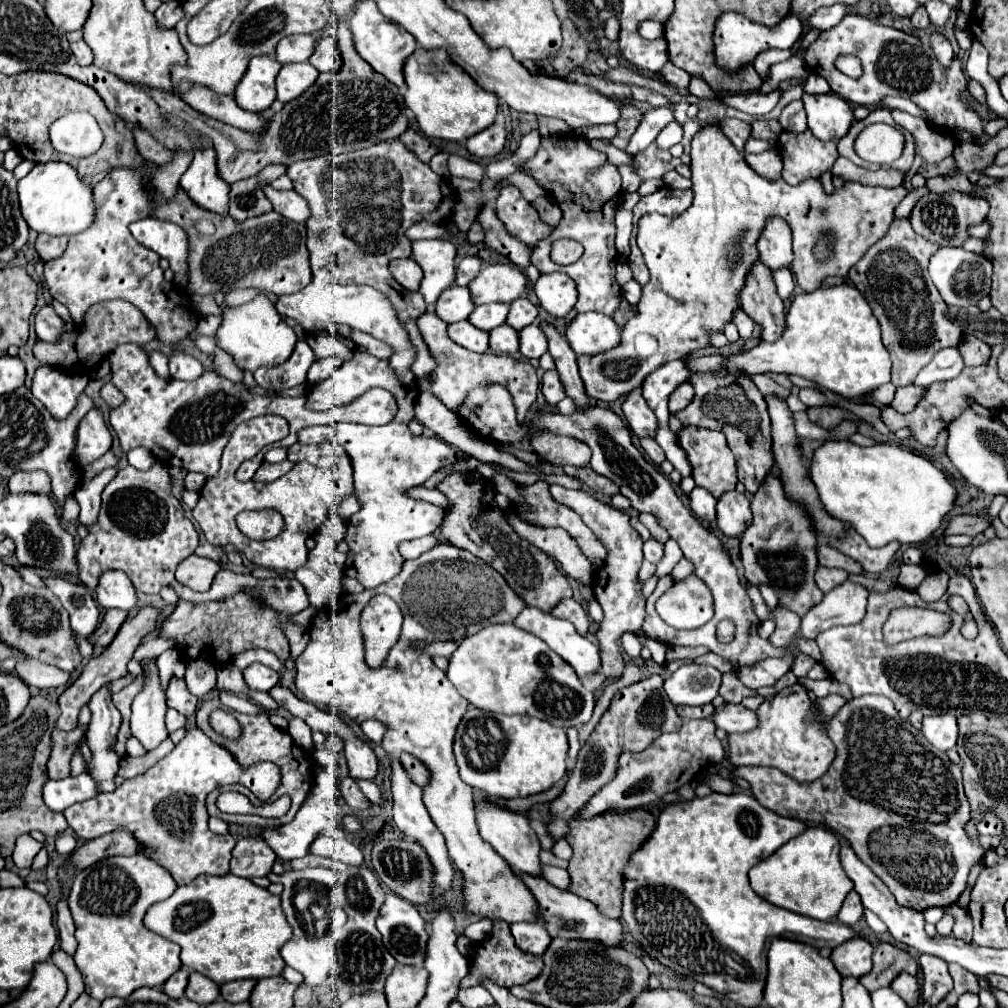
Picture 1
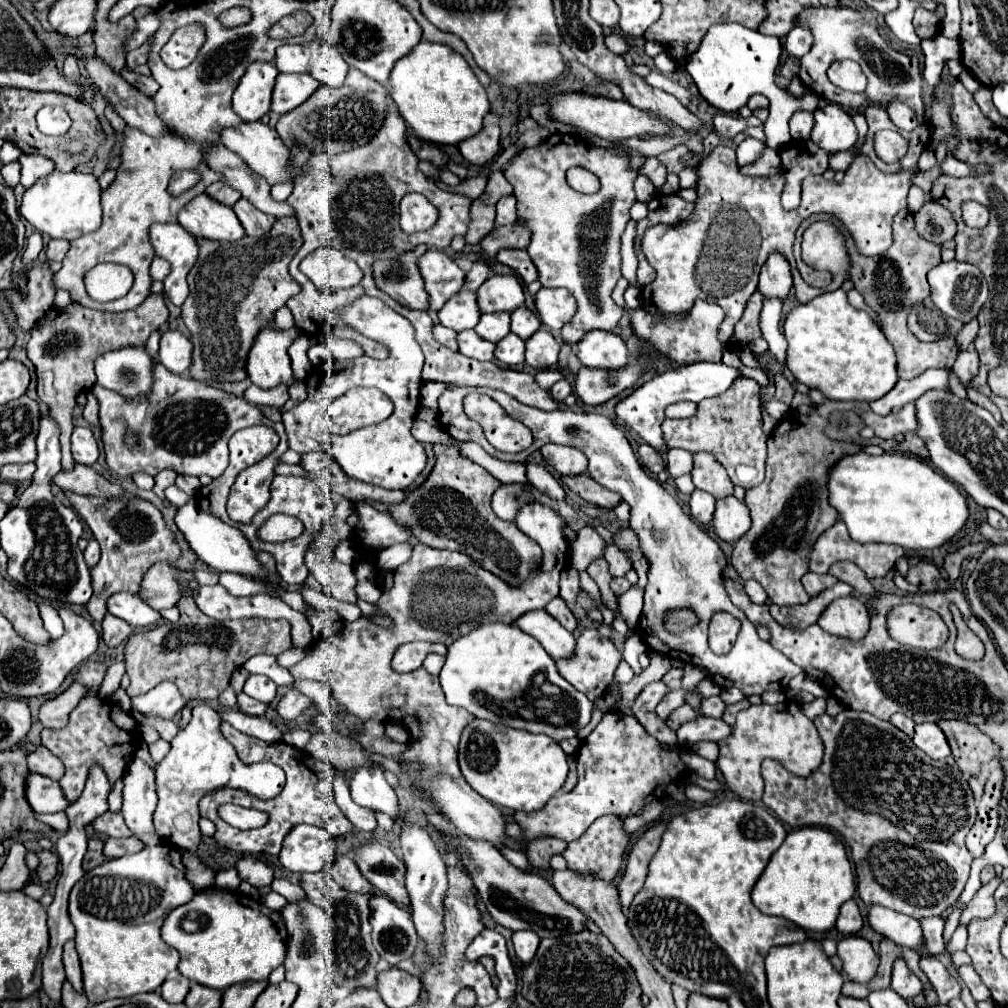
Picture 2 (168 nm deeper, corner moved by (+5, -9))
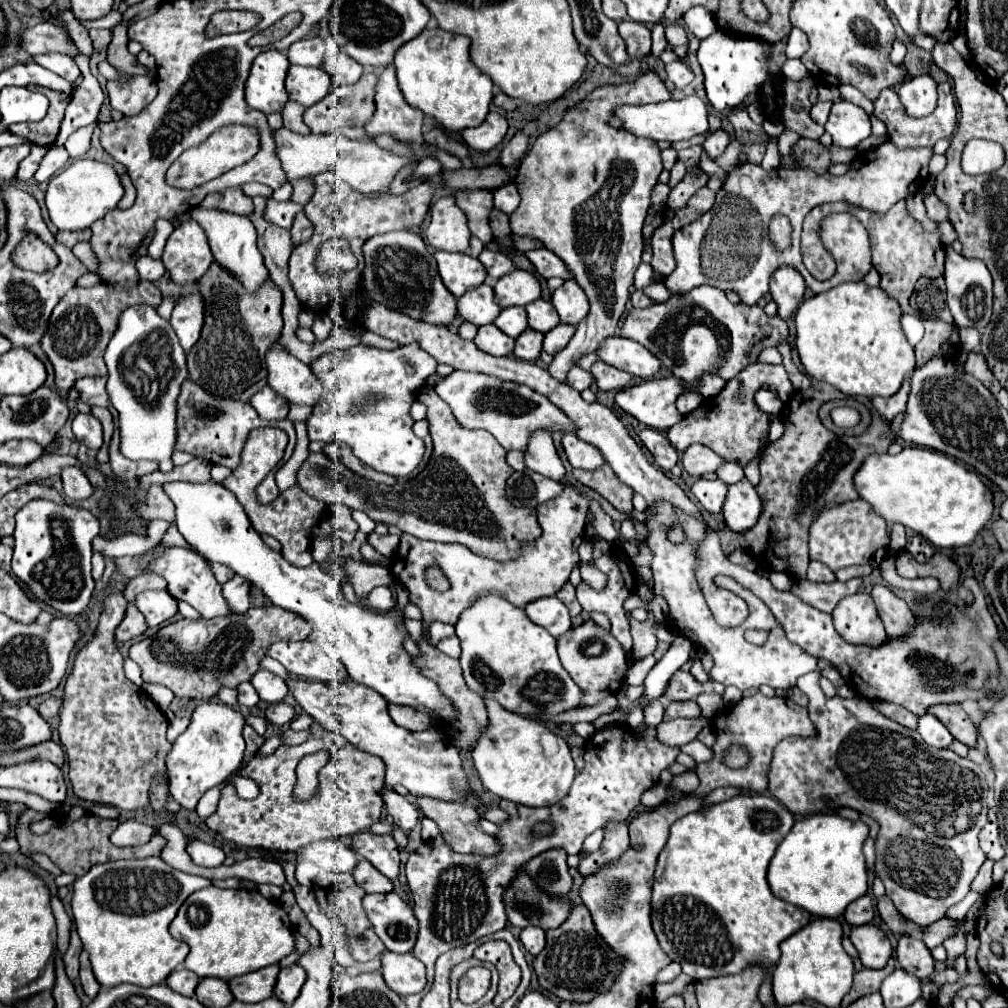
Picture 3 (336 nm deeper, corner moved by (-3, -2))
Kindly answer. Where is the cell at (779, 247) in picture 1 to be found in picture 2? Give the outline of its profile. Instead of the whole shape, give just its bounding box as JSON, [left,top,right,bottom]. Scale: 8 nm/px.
[757,254,793,300]

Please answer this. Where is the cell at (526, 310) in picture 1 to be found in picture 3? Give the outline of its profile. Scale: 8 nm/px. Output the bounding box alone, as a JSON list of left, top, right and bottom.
[525,299,559,333]

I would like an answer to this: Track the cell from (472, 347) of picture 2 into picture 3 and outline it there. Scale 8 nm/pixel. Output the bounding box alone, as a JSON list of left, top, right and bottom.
[473,325,515,355]

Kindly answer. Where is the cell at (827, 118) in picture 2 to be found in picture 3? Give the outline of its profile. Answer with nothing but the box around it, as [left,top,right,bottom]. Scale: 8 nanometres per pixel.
[825,103,871,147]

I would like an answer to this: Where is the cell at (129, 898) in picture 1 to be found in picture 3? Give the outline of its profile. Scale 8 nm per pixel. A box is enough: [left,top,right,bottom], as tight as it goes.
[73,855,211,989]

